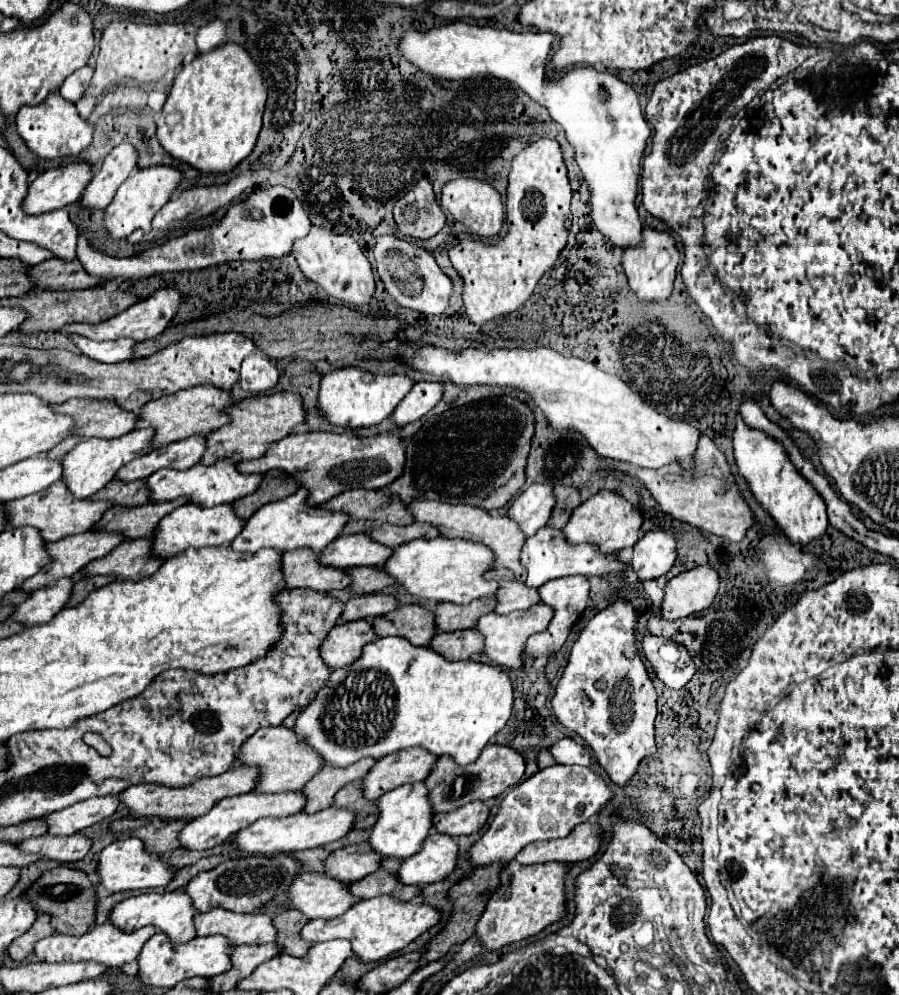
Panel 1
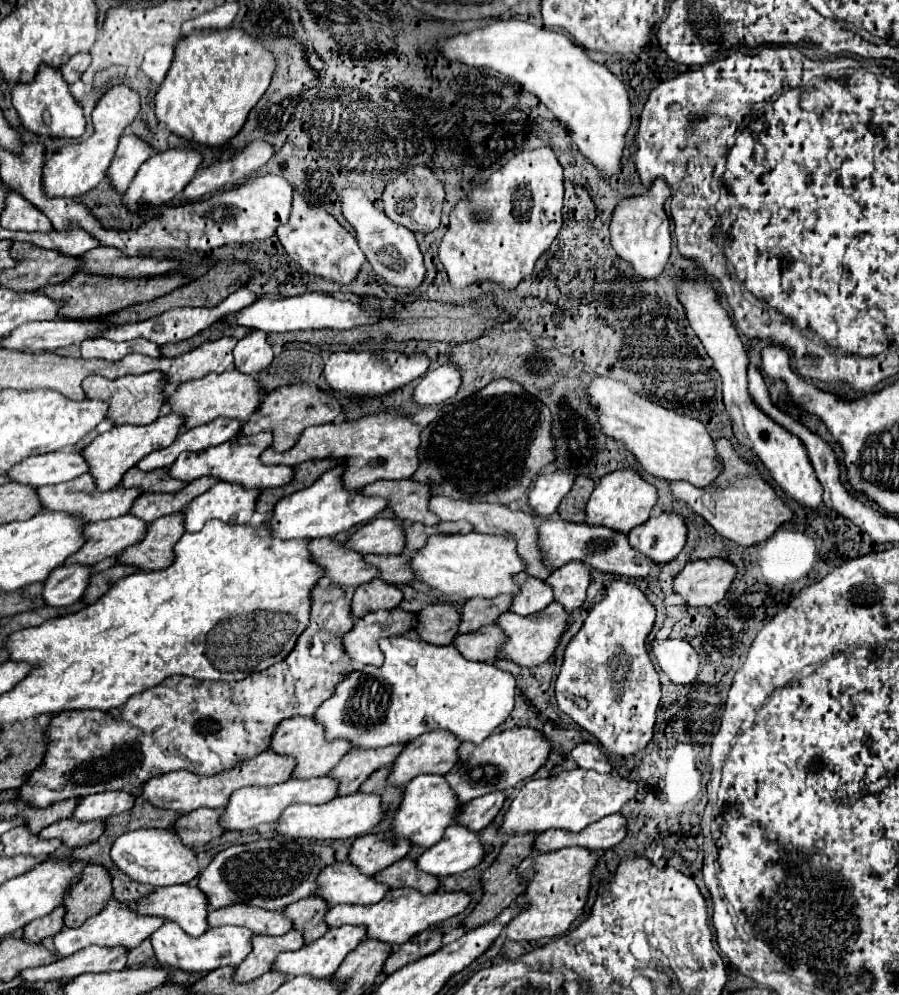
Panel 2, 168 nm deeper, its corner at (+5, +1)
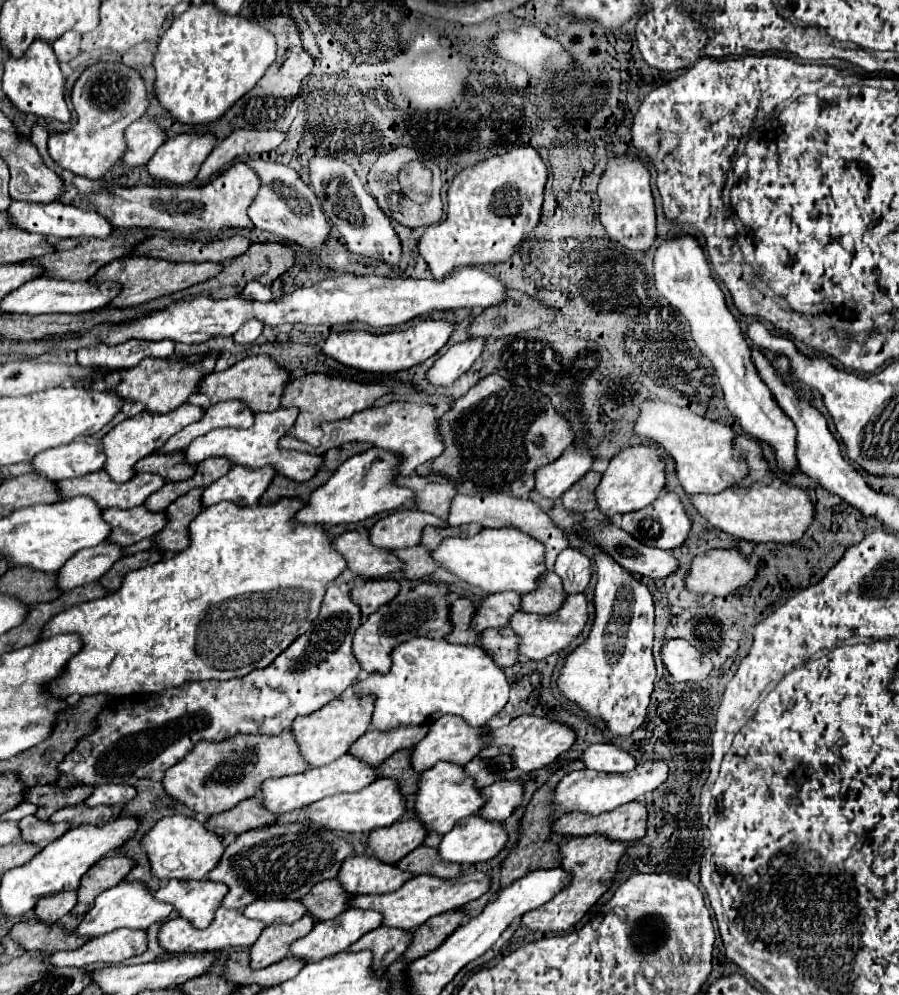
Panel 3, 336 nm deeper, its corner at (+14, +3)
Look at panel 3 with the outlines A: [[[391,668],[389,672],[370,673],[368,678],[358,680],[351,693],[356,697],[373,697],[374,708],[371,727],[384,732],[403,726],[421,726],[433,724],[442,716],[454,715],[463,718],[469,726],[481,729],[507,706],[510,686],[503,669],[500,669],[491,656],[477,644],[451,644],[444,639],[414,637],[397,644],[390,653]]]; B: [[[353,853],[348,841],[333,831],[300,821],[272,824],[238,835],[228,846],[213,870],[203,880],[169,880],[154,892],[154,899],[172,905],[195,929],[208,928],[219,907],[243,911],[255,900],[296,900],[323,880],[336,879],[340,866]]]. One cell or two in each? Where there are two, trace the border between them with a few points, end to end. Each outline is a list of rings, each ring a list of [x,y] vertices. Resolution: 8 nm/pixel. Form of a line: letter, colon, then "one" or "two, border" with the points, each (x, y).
A: one
B: two, border (206, 879), (222, 883), (227, 888), (227, 891), (220, 900), (221, 906)

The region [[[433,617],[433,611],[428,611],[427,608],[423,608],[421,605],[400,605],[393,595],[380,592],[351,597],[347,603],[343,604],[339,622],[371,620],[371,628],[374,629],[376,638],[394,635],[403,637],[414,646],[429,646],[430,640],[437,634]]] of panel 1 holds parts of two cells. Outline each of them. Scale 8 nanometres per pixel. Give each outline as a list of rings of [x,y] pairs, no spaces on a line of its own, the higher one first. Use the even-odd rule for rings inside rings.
[[[382,592],[351,597],[347,603],[343,604],[339,622],[372,620],[397,609],[398,606],[400,604],[393,595],[383,594]]]
[[[404,604],[371,620],[376,638],[398,636],[414,646],[429,646],[437,634],[433,611],[418,604]]]

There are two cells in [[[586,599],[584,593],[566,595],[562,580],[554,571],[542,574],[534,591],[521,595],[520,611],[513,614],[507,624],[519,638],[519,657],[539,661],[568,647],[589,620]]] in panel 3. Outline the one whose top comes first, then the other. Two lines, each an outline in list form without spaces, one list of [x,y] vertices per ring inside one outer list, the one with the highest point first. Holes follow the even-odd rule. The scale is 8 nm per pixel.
[[[547,571],[536,582],[534,591],[521,595],[520,611],[553,614],[559,610],[565,596],[561,578],[554,571]]]
[[[584,593],[568,594],[559,610],[553,614],[536,614],[518,611],[510,617],[507,624],[519,638],[519,657],[539,661],[550,655],[557,655],[568,647],[573,639],[579,636],[589,620],[590,608],[587,606]]]

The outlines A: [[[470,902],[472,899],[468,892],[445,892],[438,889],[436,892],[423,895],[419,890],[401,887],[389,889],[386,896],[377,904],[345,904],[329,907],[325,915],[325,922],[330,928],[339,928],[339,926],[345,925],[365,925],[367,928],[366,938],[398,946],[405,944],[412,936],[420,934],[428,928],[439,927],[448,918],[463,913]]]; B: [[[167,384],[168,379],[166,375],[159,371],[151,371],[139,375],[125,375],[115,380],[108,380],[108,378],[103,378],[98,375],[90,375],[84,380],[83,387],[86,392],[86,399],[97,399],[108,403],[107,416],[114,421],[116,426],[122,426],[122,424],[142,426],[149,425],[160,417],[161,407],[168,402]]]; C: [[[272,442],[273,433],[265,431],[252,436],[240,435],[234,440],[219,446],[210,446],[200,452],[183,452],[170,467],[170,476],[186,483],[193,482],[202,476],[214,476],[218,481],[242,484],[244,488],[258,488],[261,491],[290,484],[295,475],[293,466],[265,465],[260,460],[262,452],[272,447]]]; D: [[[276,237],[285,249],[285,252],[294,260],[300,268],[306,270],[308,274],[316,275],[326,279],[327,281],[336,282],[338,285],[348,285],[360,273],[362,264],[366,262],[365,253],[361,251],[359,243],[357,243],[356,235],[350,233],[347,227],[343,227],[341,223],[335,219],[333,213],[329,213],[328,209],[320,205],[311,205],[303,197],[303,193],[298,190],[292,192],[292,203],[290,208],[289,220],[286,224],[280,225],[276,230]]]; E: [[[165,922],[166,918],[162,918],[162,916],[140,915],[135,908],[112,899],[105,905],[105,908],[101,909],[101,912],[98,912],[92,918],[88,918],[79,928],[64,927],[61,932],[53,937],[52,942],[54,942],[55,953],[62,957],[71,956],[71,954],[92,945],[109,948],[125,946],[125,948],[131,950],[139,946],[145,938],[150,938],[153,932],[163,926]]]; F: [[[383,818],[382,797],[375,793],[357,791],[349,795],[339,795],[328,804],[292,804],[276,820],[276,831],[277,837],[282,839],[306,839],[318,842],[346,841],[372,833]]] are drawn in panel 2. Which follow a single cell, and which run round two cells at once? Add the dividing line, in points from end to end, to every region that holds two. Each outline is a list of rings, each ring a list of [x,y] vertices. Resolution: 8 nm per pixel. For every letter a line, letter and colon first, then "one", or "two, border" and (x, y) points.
A: one
B: one
C: one
D: one
E: one
F: one

